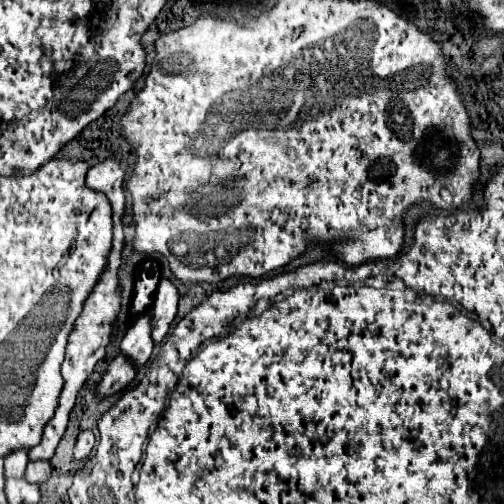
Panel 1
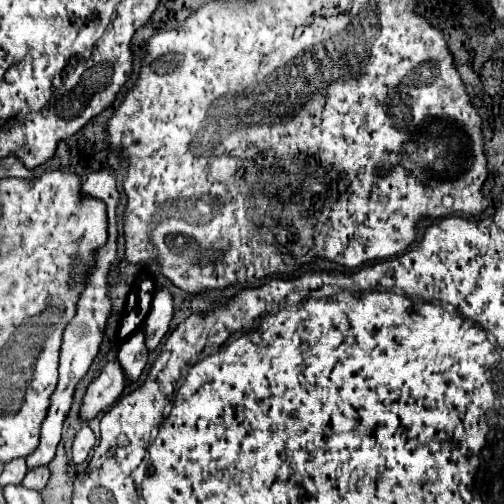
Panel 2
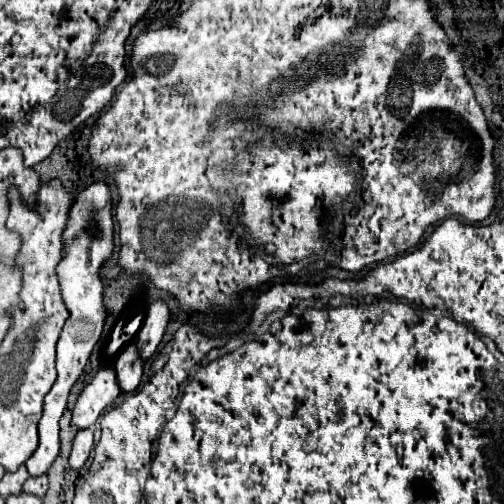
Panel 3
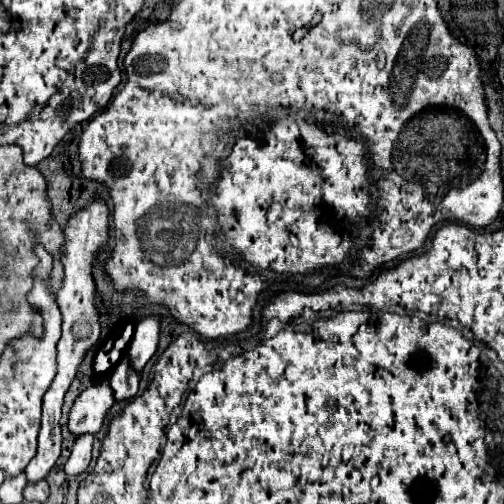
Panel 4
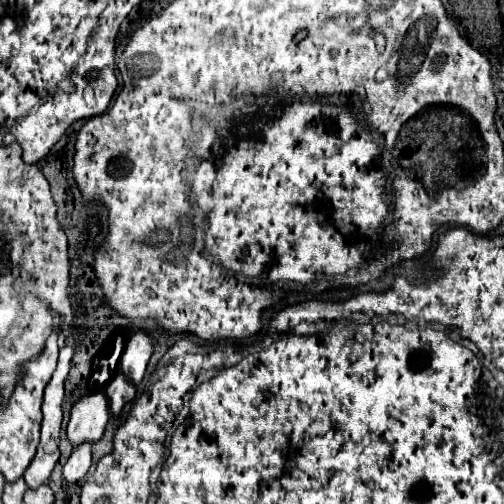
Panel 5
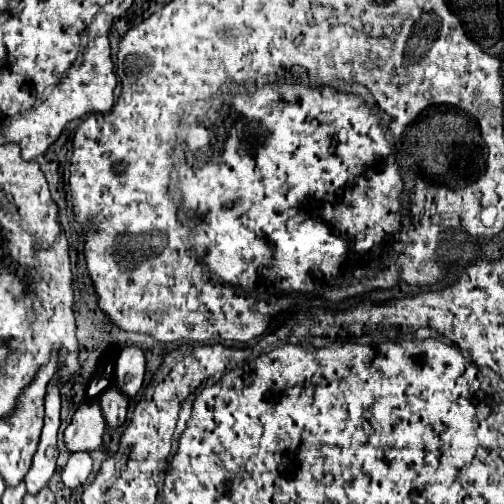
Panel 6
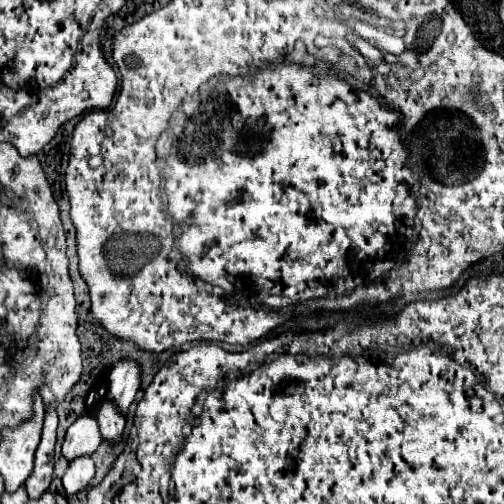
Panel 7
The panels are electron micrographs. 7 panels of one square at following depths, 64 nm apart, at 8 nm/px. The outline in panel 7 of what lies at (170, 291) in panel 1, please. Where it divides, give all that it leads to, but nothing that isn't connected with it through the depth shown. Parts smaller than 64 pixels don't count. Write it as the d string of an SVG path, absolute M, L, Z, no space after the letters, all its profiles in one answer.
M122 358L110 368L108 374L108 396L126 414L136 392L140 390L140 364L130 358Z

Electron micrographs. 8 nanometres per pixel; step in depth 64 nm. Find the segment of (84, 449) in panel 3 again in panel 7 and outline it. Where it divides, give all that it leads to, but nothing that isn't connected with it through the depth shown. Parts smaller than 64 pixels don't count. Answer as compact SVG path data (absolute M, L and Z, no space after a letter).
M80 456L80 460L72 460L72 464L68 466L68 470L62 478L62 484L64 484L64 490L68 494L76 494L76 492L88 488L92 478L94 478L92 458L90 456Z

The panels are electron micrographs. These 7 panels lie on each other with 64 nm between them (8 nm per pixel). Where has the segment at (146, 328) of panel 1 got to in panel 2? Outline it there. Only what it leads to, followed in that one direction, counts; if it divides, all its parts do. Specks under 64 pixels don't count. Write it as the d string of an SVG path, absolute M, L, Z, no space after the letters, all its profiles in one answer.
M138 328L136 332L132 332L122 344L120 344L120 352L118 352L118 360L124 368L124 374L128 376L128 380L136 380L140 376L140 372L144 370L146 362L148 362L148 346L144 340L144 330Z

